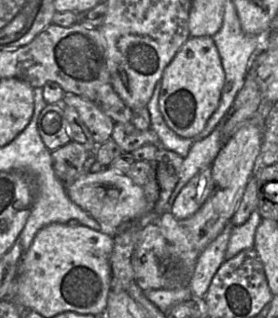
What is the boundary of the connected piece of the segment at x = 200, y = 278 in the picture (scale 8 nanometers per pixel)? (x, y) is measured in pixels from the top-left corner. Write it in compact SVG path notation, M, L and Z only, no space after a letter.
M230 222L221 234L212 241L199 255L189 287L193 296L203 298L209 285L225 259L232 229L235 226Z

